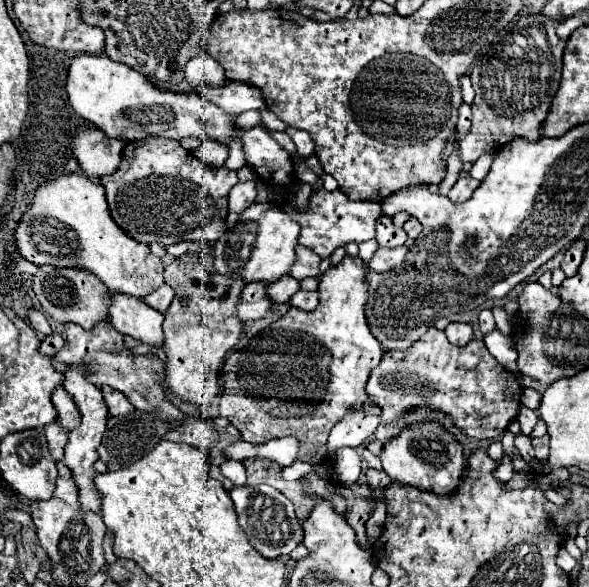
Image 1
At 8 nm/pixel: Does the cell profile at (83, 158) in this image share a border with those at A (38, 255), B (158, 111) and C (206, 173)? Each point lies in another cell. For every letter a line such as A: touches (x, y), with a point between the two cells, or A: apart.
A: touches (91, 178)
B: touches (104, 132)
C: touches (119, 164)

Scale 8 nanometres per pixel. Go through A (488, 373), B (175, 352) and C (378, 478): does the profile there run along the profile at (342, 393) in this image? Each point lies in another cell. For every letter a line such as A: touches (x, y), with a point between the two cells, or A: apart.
A: touches (367, 382)
B: touches (219, 372)
C: apart

